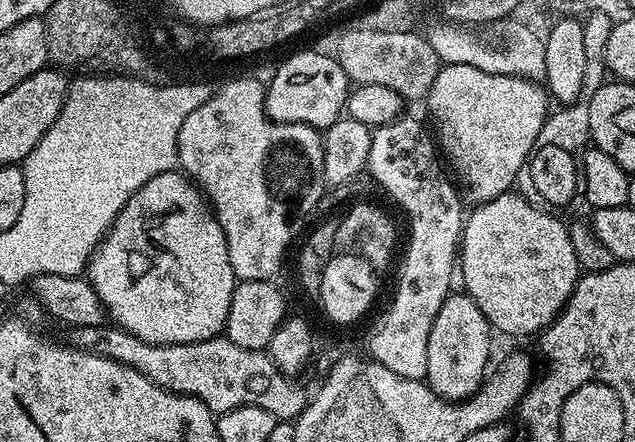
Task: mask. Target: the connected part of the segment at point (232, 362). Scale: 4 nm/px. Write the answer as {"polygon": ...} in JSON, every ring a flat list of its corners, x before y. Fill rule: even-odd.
{"polygon":[[103,325,100,327,84,327,73,332,73,346,81,347,88,353,96,353,100,357,108,357,120,365,128,365,136,369,148,381,160,385,177,395,190,395,194,399,204,401,208,409,214,412,215,416,228,413,232,409,241,407,255,407,264,409,274,415,278,421,294,421,301,415,308,402,308,391,301,387,297,378,285,375,274,362,270,360,266,351,249,351,240,349,230,339,219,337,208,341,196,341,195,343,181,343,180,345,156,345,148,341,140,341,132,333,122,330,117,325]]}

